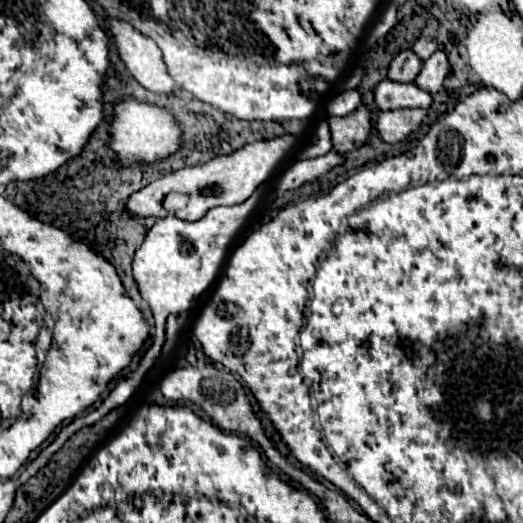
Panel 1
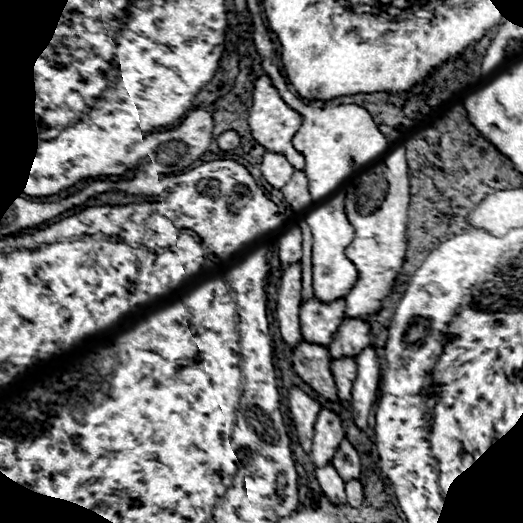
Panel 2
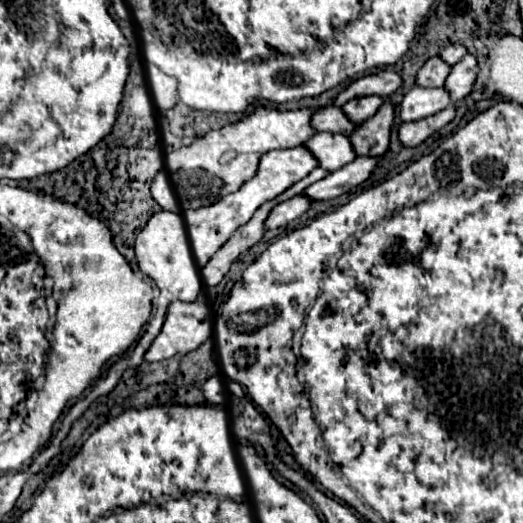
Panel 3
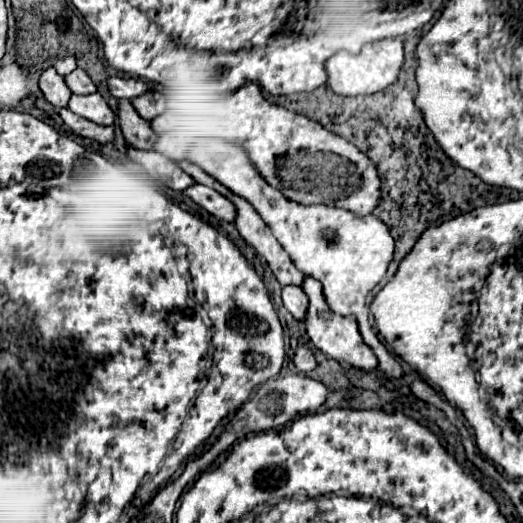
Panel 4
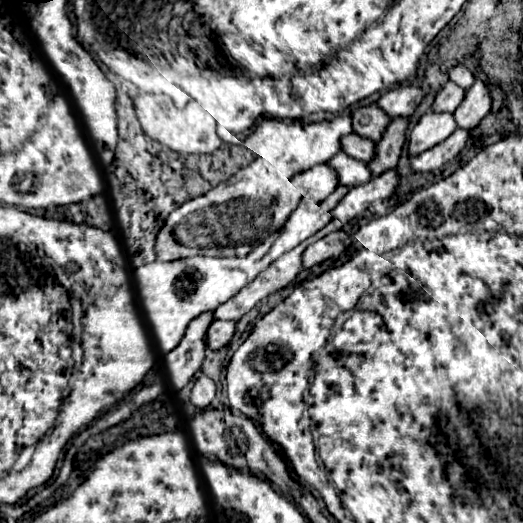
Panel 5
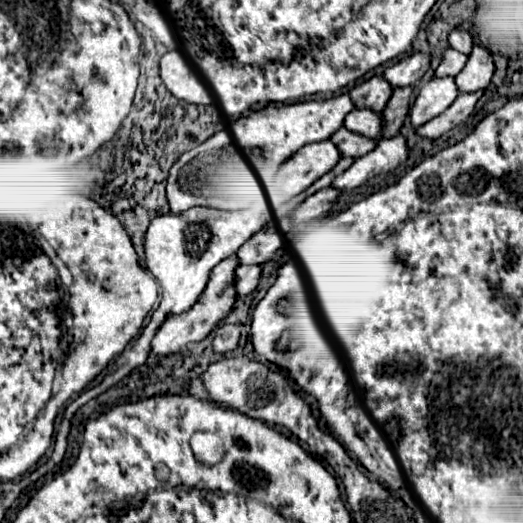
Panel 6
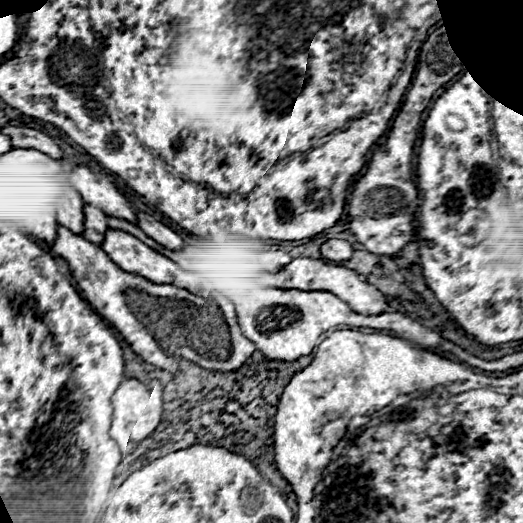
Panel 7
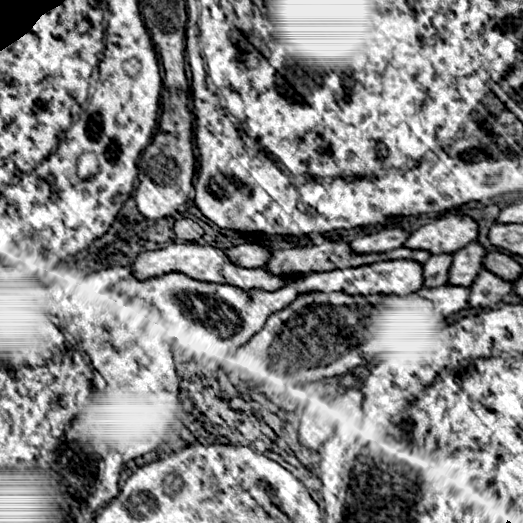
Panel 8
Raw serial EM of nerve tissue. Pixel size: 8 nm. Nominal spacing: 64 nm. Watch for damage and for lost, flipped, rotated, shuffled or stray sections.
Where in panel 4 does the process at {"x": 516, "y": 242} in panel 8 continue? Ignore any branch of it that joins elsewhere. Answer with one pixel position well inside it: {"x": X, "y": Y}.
{"x": 90, "y": 106}

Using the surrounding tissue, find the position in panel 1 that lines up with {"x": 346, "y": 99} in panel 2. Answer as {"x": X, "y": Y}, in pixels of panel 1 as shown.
{"x": 135, "y": 285}

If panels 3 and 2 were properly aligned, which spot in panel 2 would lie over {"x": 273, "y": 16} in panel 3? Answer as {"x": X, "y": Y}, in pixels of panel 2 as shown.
{"x": 481, "y": 357}

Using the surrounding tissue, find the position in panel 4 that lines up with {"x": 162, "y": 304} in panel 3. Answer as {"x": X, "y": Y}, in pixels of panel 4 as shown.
{"x": 364, "y": 313}

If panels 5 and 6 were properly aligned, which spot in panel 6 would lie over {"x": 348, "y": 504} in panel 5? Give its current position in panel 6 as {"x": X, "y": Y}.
{"x": 381, "y": 459}

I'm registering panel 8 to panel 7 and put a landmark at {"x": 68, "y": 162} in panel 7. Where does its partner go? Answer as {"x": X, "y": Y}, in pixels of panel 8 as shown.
{"x": 478, "y": 225}

